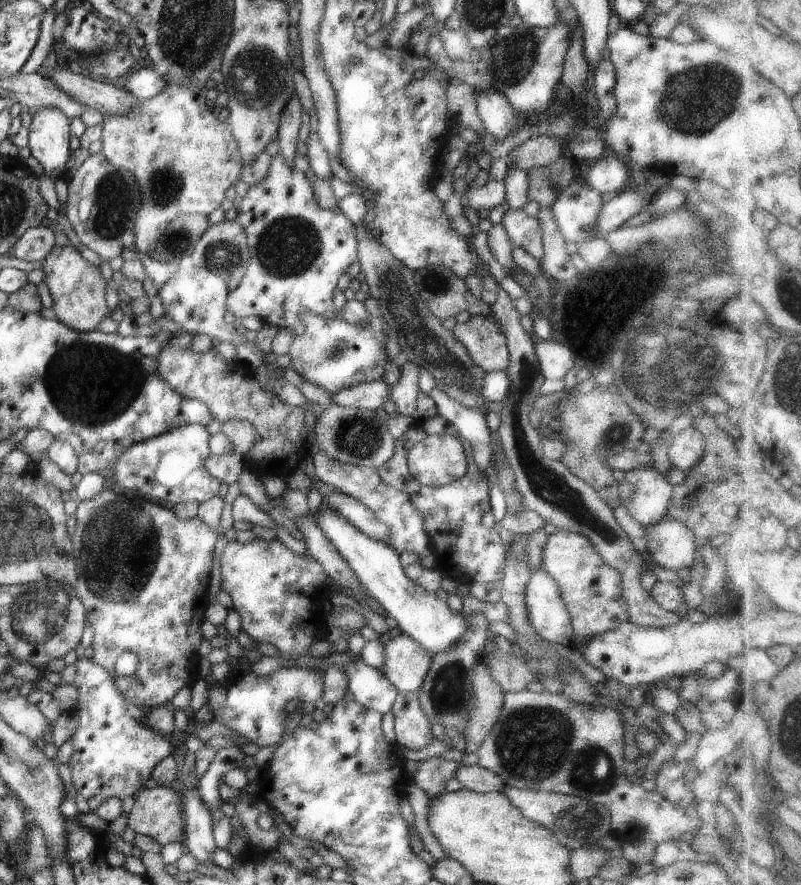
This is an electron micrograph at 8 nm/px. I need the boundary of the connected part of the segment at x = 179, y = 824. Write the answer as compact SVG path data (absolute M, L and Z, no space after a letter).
M157 785L154 788L142 786L134 796L134 805L128 813L127 824L135 834L145 834L162 846L183 842L184 817L183 797L168 785Z

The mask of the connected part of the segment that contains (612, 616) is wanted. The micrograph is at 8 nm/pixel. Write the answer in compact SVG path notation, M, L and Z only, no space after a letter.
M569 531L550 535L542 552L542 568L560 588L576 643L588 642L590 638L615 630L629 621L620 574L604 562L586 536Z

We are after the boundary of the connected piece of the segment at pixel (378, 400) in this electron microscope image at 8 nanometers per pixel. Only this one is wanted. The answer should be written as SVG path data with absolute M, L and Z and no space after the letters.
M382 378L372 382L340 389L331 393L332 400L343 407L356 407L362 411L376 411L390 400L391 386Z

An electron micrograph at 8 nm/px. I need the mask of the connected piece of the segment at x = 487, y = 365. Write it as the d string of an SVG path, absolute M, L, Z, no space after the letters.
M471 315L468 322L463 324L456 323L453 333L467 348L474 364L482 367L486 373L507 370L510 362L507 340L493 315Z

